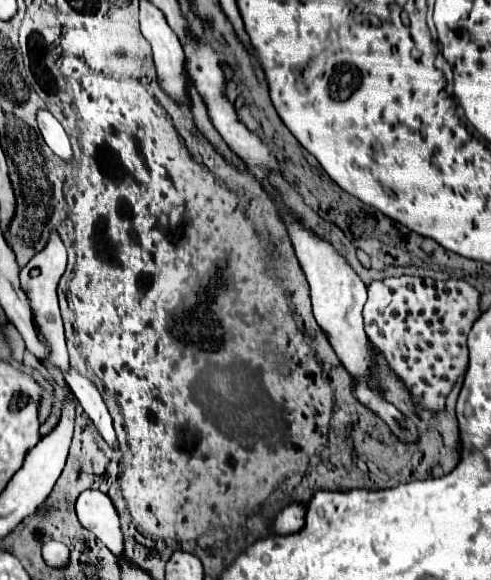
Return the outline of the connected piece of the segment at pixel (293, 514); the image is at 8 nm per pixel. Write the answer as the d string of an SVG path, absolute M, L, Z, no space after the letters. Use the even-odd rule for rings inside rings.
M289 505L285 507L273 525L273 533L275 535L287 535L287 533L295 533L305 525L305 507L303 505Z

